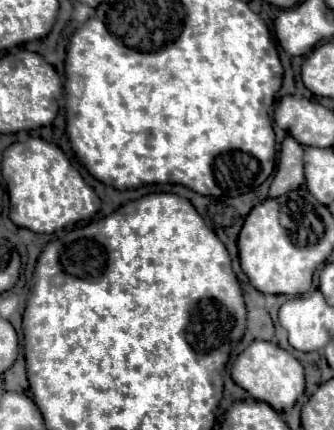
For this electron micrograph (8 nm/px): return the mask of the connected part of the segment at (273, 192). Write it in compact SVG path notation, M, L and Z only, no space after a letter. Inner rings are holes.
M286 137L280 147L278 169L270 185L270 197L282 197L304 183L302 167L302 145L294 137Z

